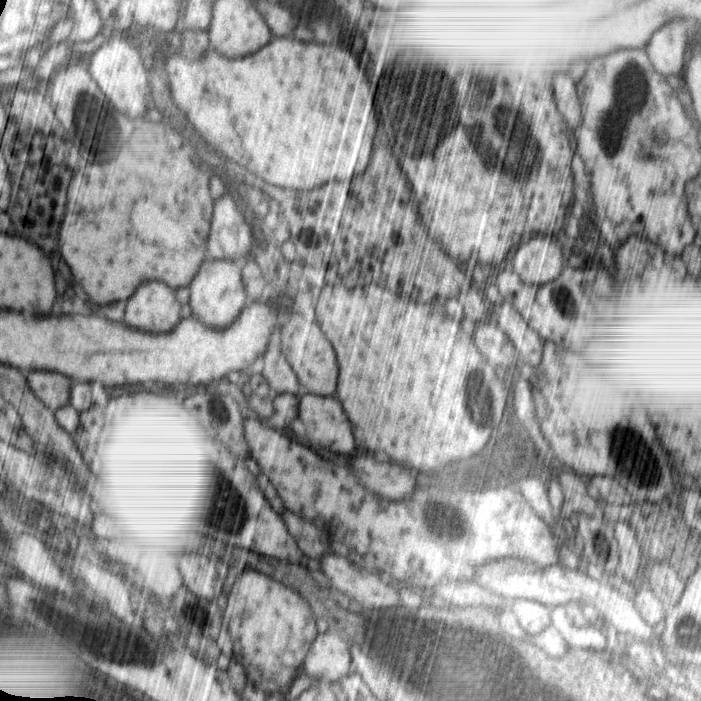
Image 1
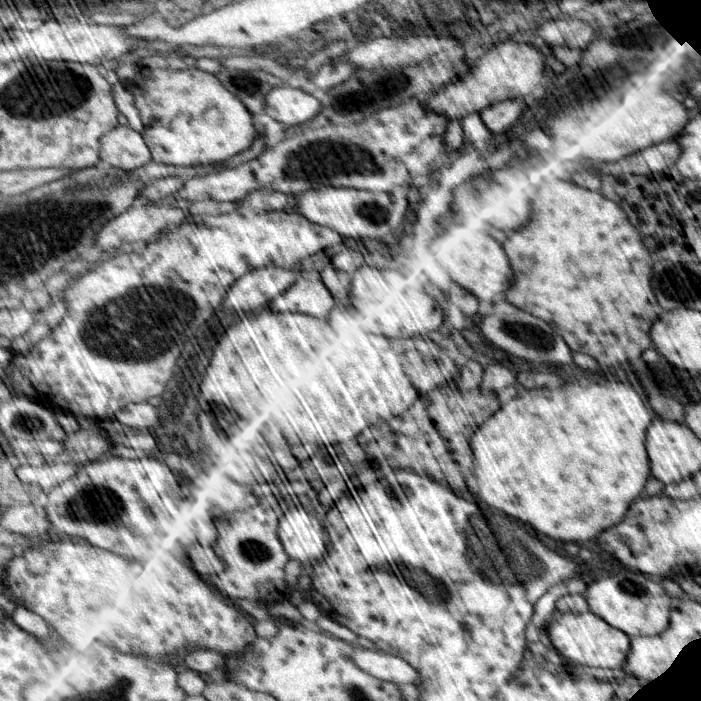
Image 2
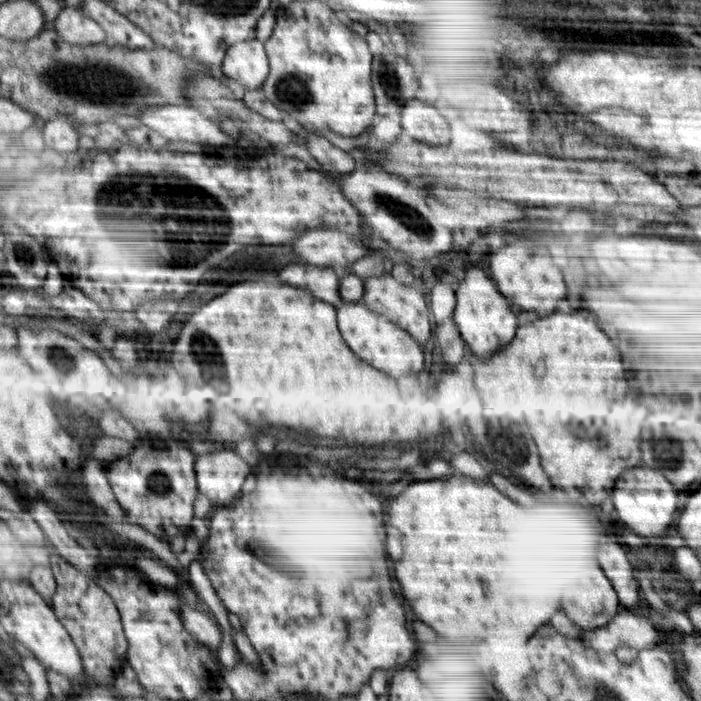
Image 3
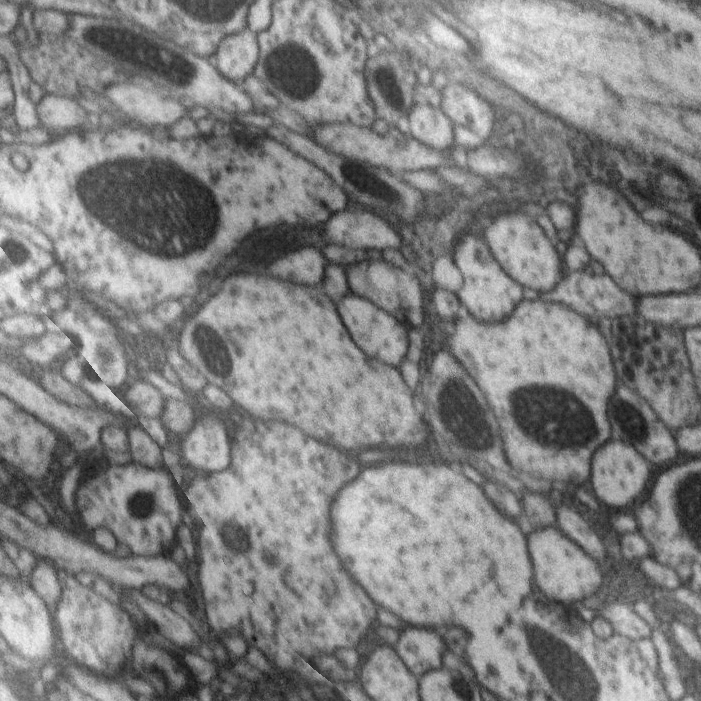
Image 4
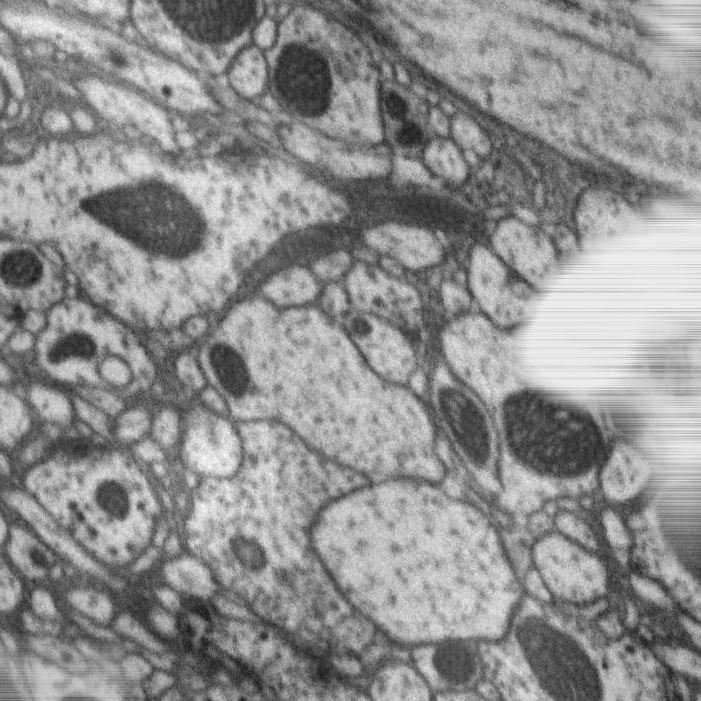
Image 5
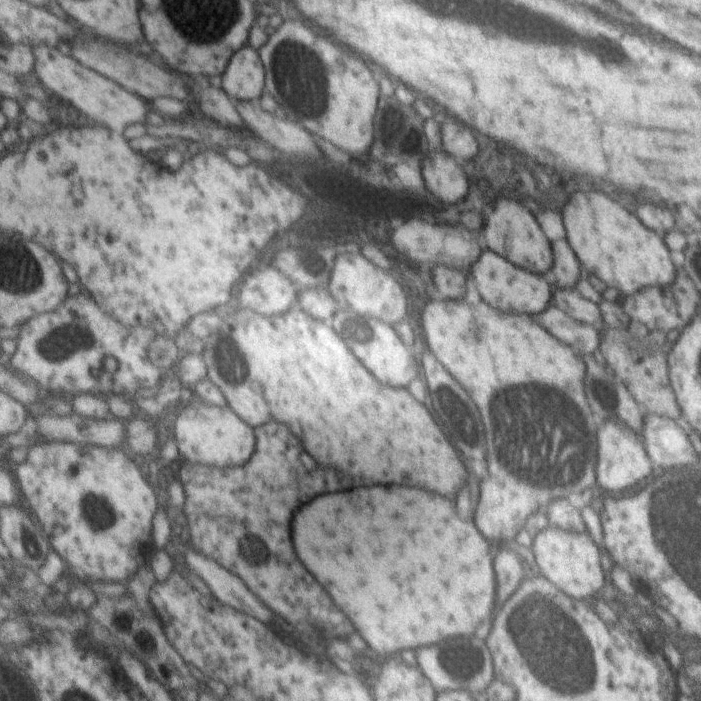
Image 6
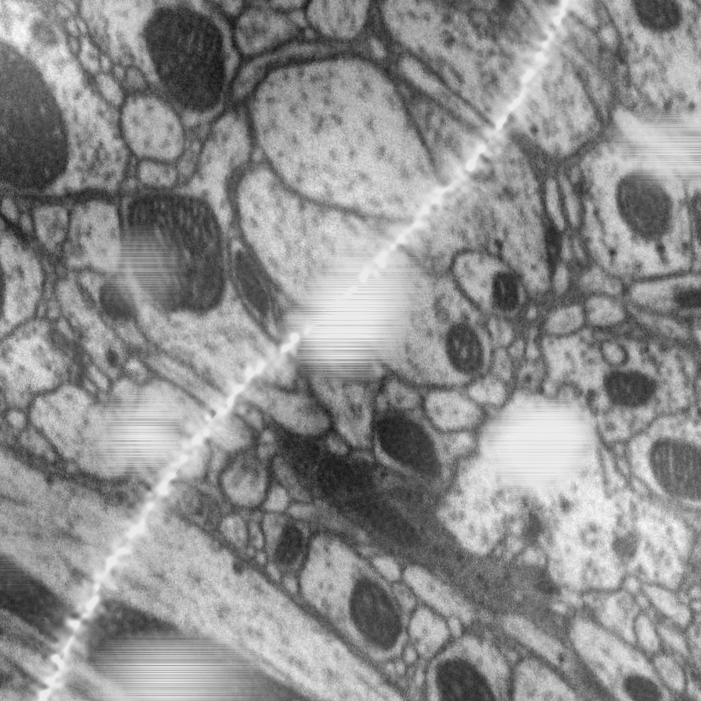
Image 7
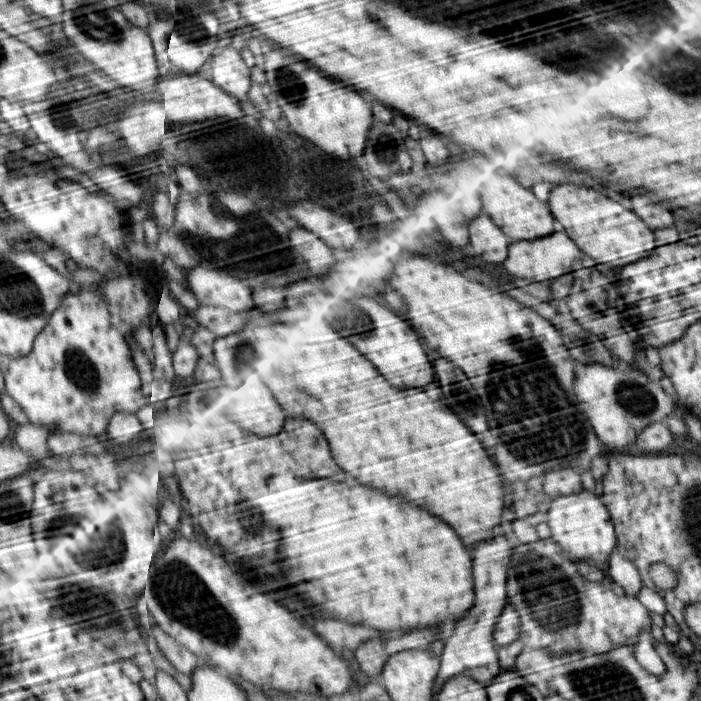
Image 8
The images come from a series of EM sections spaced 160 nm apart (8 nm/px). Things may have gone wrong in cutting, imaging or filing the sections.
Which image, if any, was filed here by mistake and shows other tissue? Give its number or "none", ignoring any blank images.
none

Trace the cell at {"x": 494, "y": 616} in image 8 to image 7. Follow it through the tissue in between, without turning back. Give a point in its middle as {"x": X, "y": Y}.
{"x": 175, "y": 264}

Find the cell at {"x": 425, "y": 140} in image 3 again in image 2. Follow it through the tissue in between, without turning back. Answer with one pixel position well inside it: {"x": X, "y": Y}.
{"x": 289, "y": 106}

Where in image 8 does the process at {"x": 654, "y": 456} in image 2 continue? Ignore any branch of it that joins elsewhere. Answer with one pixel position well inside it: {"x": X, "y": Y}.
{"x": 579, "y": 522}

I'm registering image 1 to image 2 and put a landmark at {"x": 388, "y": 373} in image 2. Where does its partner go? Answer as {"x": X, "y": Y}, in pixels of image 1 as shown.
{"x": 352, "y": 307}

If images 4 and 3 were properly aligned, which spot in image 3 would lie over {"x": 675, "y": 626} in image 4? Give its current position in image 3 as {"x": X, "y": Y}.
{"x": 698, "y": 642}

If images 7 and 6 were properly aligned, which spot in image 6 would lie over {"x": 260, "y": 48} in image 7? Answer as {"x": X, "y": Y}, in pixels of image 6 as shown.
{"x": 474, "y": 647}

